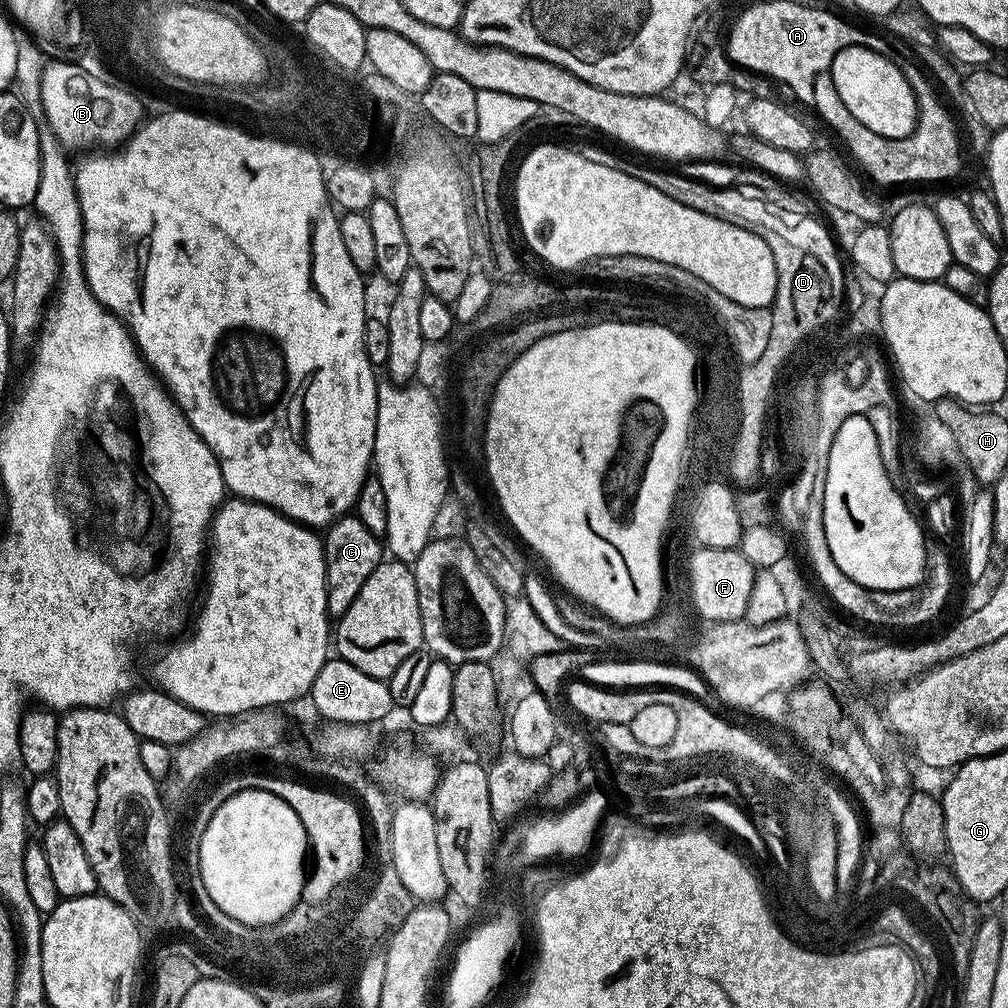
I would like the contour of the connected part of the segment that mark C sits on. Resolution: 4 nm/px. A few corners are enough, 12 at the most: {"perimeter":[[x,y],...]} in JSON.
{"perimeter":[[355,514],[322,536],[328,615],[350,610],[385,559],[381,537]]}

